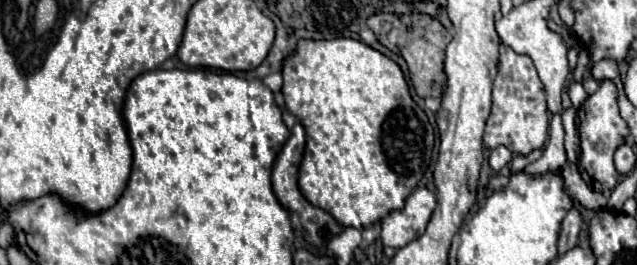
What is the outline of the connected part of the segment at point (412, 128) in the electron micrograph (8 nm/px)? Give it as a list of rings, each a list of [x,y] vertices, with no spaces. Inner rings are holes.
[[[354,38],[298,40],[294,52],[290,56],[286,56],[282,62],[282,78],[284,78],[282,96],[286,102],[286,110],[290,114],[294,114],[306,130],[306,150],[304,150],[304,158],[302,158],[300,170],[298,170],[298,186],[300,186],[300,192],[306,196],[306,200],[310,204],[330,212],[340,224],[354,226],[354,228],[366,228],[366,226],[382,220],[384,216],[388,216],[388,212],[402,208],[406,196],[416,188],[416,184],[420,182],[420,178],[424,176],[424,172],[430,164],[430,156],[432,156],[432,148],[434,148],[434,130],[432,130],[426,114],[410,98],[410,90],[408,90],[408,84],[404,80],[400,66],[396,62],[392,62],[390,58],[386,58],[384,54],[380,54],[378,50],[372,50],[370,46],[366,46],[364,42],[354,40]]]

